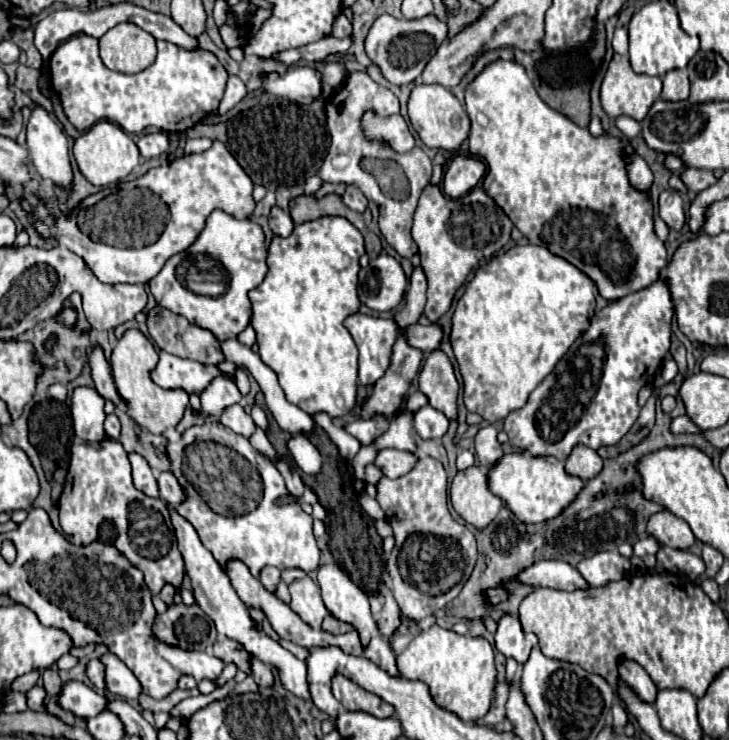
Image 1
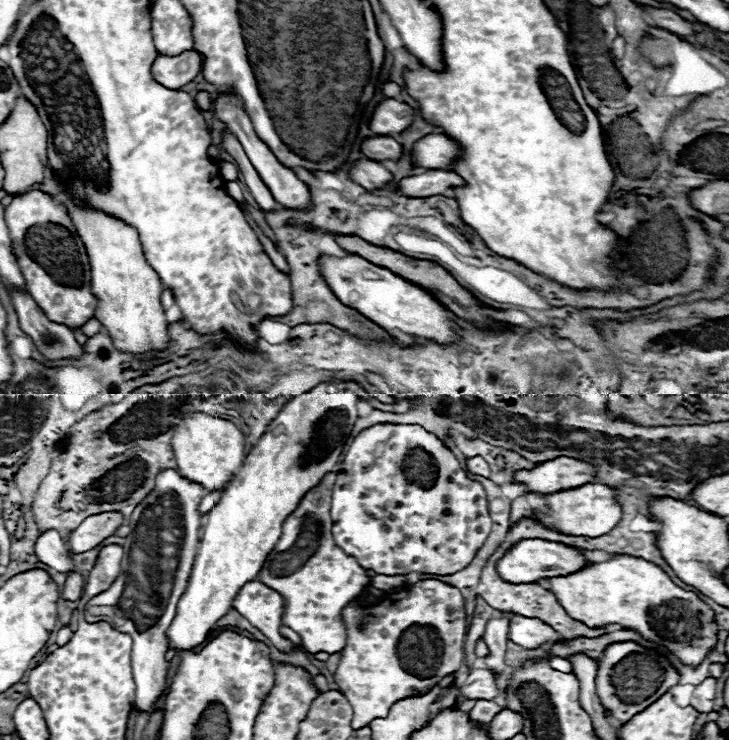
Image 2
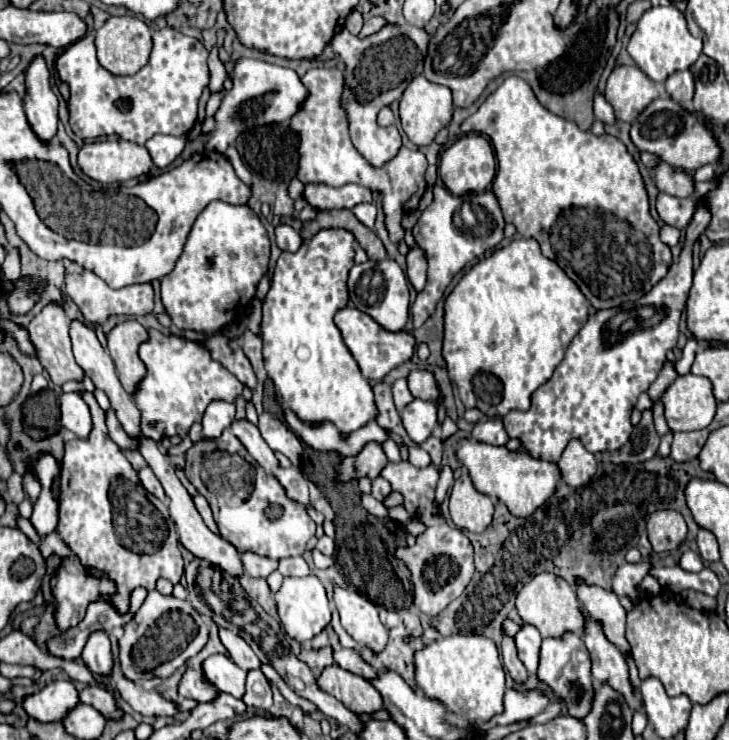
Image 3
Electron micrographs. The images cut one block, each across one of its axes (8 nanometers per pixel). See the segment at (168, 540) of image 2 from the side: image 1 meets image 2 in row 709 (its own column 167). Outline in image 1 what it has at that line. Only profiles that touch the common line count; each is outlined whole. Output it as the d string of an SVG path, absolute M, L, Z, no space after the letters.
M156 132L156 134L146 134L146 136L138 138L136 146L138 146L142 158L150 160L150 158L160 158L168 150L170 142L164 132Z

